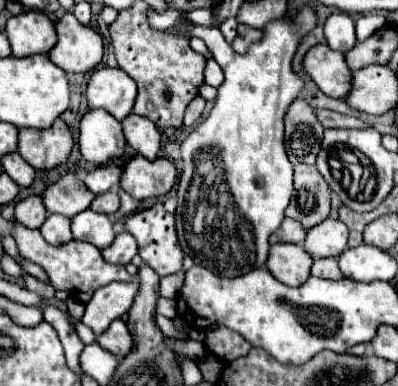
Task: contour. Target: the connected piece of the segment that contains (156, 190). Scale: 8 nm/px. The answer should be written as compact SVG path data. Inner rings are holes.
M136 155L132 157L124 171L122 171L122 177L120 177L120 187L132 195L134 199L150 199L150 197L160 197L160 195L166 195L174 183L176 183L176 167L170 159L164 159L164 157L158 157L156 161L146 161L142 155Z

